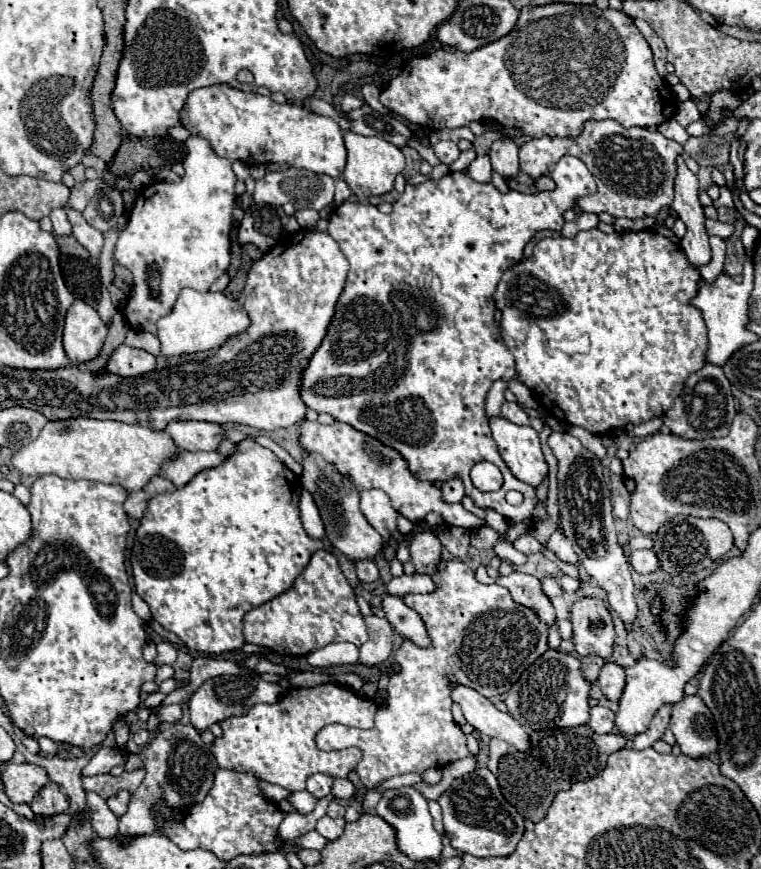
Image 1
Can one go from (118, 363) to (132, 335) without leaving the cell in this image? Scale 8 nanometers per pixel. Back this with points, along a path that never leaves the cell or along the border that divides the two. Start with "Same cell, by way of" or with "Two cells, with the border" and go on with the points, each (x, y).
Two cells, with the border (124, 343), (127, 346), (132, 346), (135, 348), (146, 350), (147, 352), (149, 352), (149, 354), (153, 354), (153, 356), (156, 356), (157, 358)

